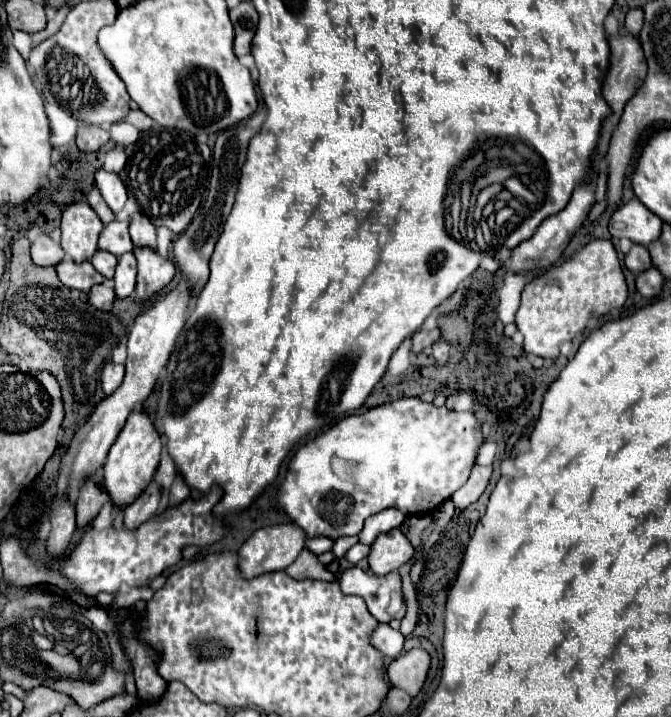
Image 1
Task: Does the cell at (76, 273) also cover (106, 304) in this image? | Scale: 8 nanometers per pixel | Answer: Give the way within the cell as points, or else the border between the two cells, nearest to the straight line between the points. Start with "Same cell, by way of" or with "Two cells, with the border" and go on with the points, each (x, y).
Two cells, with the border (86, 294), (96, 284), (106, 282)

